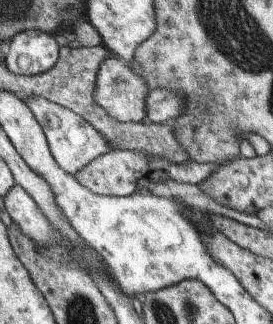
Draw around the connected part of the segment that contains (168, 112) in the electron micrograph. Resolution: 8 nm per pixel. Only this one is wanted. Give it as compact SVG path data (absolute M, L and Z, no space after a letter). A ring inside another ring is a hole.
M150 90L145 95L146 122L168 123L183 110L181 105L181 100L173 90Z

